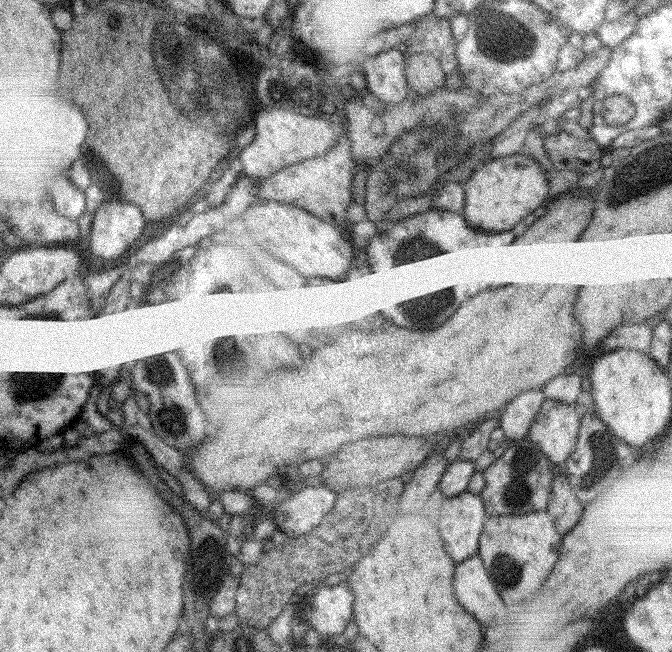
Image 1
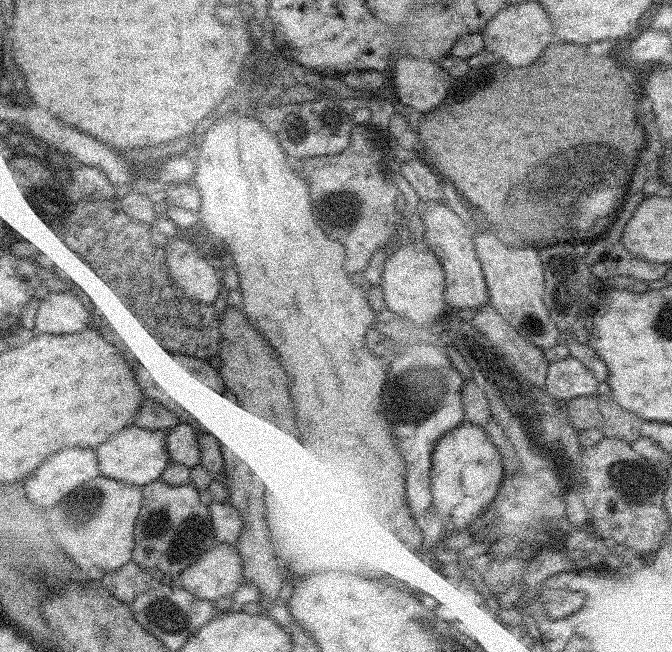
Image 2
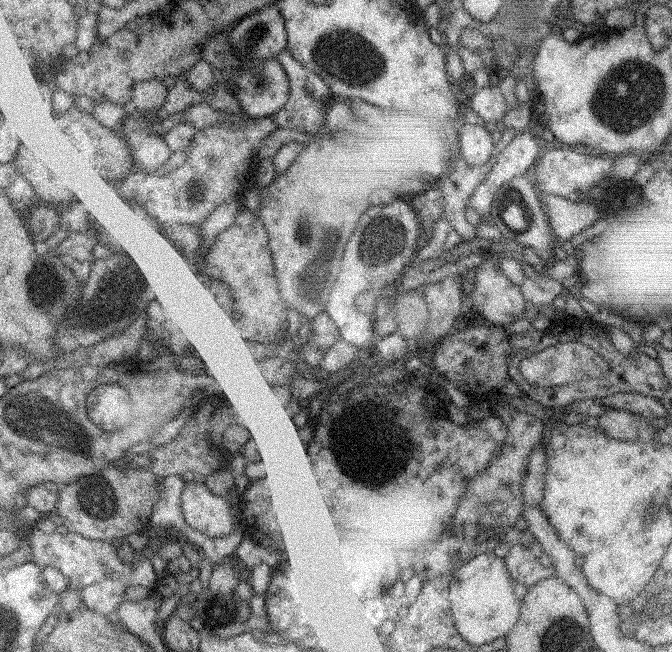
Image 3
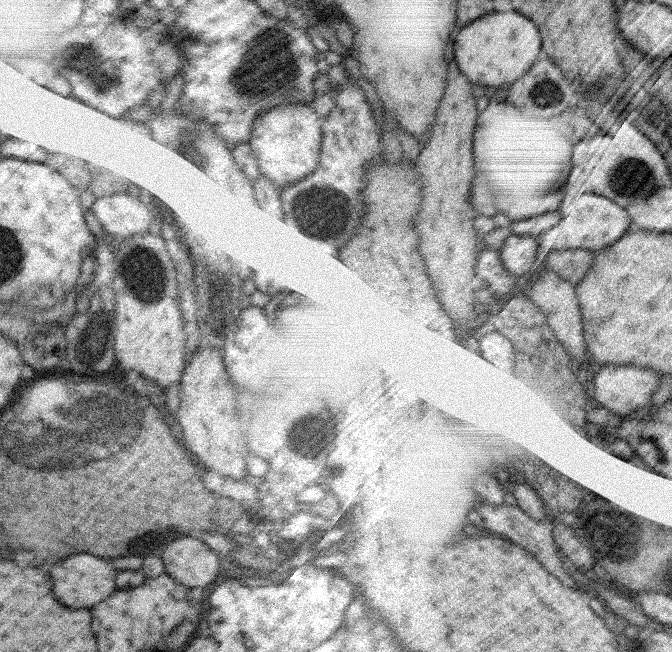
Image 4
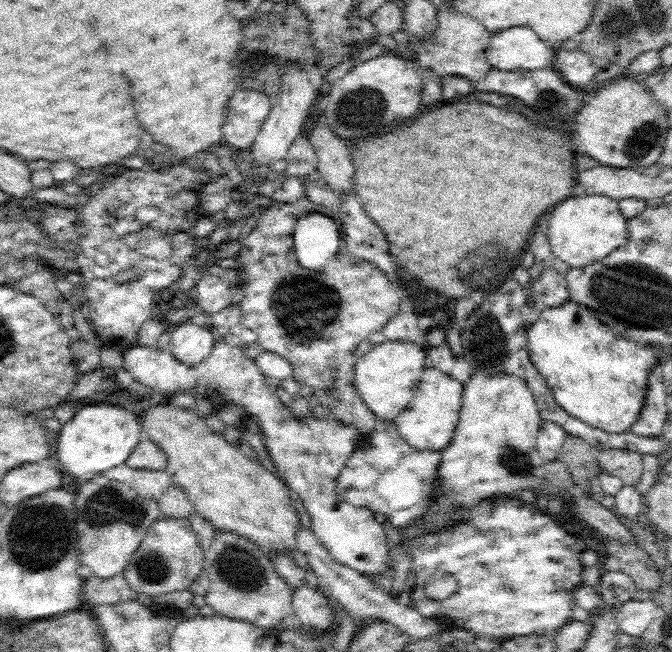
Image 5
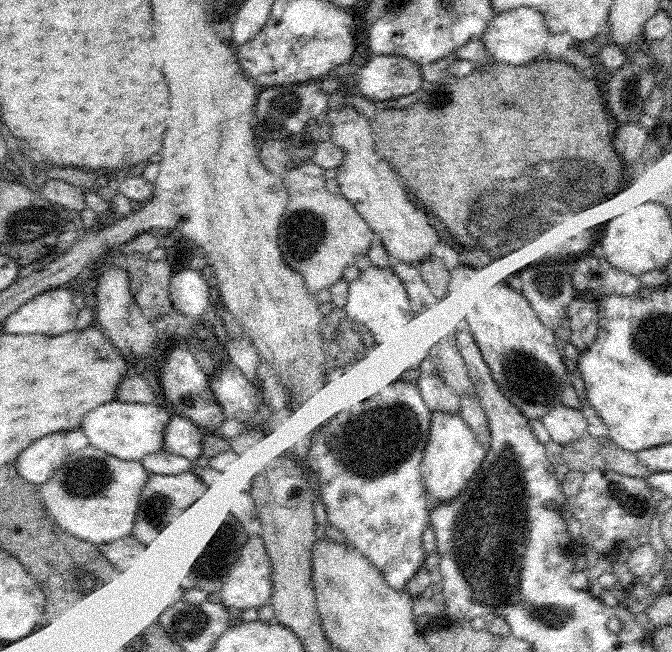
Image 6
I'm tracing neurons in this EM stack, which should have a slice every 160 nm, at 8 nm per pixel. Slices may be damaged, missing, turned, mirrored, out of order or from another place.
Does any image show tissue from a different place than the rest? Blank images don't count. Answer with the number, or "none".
3

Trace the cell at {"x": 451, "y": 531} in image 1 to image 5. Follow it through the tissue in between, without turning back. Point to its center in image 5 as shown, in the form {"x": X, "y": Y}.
{"x": 100, "y": 436}

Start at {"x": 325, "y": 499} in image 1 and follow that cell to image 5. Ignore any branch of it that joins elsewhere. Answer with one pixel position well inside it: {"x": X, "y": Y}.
{"x": 190, "y": 344}

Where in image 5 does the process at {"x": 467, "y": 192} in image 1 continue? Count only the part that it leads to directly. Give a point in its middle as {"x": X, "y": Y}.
{"x": 428, "y": 426}

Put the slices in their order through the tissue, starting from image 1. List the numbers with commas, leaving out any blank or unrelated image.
1, 2, 4, 6, 5

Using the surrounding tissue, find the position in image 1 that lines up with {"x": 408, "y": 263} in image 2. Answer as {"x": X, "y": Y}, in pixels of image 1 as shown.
{"x": 290, "y": 244}

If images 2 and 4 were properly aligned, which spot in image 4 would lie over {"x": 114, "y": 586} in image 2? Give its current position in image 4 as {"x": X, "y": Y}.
{"x": 581, "y": 129}

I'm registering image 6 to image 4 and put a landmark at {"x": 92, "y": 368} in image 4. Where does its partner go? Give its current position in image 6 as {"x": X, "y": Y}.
{"x": 542, "y": 268}

